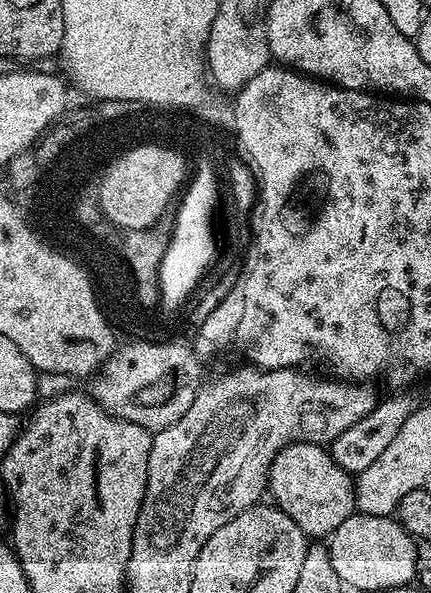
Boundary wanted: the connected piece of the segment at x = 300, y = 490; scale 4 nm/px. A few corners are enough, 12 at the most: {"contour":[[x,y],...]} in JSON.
{"contour":[[321,444],[267,469],[272,501],[308,538],[356,511],[352,473]]}

